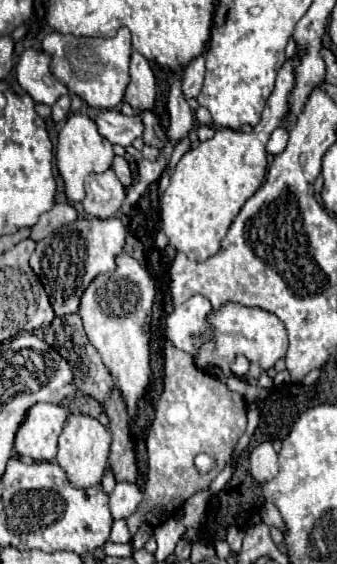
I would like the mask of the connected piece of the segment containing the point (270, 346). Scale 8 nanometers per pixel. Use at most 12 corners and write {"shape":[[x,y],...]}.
{"shape":[[229,304],[211,314],[197,366],[229,374],[237,354],[263,370],[285,358],[283,322]]}

